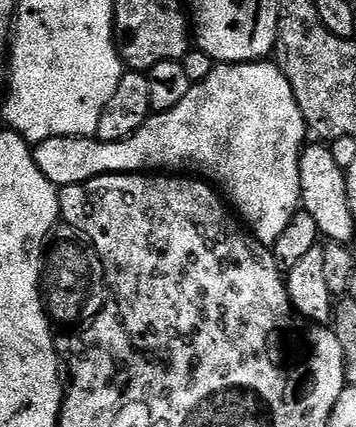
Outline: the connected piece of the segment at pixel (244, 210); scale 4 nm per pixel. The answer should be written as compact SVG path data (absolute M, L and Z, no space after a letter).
M263 60L215 65L207 78L191 85L188 96L184 96L176 108L159 114L151 113L148 121L124 140L100 142L94 136L49 138L37 143L33 151L40 172L44 172L46 179L59 188L87 182L105 174L193 172L213 183L236 214L238 209L237 217L250 225L248 230L253 237L273 247L274 242L280 240L284 228L288 228L288 220L292 220L292 216L300 209L300 156L308 142L306 134L306 121L284 72L273 61Z

